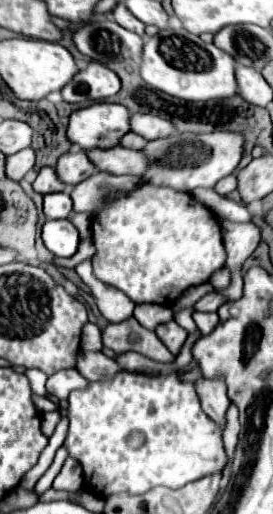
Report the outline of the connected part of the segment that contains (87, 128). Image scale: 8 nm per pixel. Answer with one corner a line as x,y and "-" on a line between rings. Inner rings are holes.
97,102
69,116
67,138
83,150
113,148
129,130
129,110
125,106

